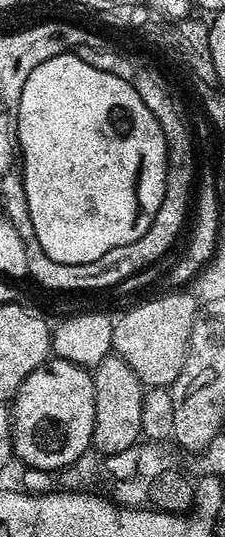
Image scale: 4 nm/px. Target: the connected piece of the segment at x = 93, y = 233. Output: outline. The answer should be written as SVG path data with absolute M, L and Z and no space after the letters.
M75 52L53 56L52 59L45 60L45 62L39 64L37 68L33 68L33 72L30 72L29 78L24 84L24 91L21 92L21 104L19 105L19 140L17 150L21 155L21 181L25 188L25 200L27 201L25 207L26 217L31 219L33 232L37 232L37 240L41 240L41 248L45 252L45 256L49 256L49 260L57 260L57 264L89 264L89 260L97 260L97 256L105 256L105 252L108 252L111 248L121 248L121 244L128 244L137 241L137 239L139 239L140 236L153 224L153 220L157 216L157 210L161 207L162 198L165 196L167 144L165 134L163 133L161 126L158 124L156 116L153 116L153 112L149 112L148 105L141 100L141 96L137 94L136 89L133 88L131 83L127 83L125 80L121 80L120 77L111 75L109 72L103 72L98 68L93 68L92 64L87 64L85 61L79 59Z

